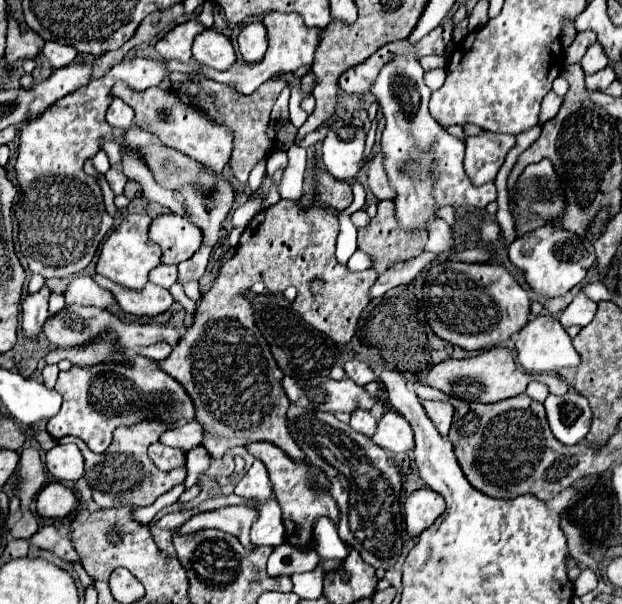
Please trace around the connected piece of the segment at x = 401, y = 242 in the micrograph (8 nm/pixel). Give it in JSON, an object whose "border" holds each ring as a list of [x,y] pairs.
{"border":[[[379,201],[379,211],[371,219],[369,227],[359,229],[359,249],[365,251],[365,253],[369,253],[375,259],[375,267],[373,269],[377,273],[387,271],[397,261],[421,255],[425,243],[427,243],[427,231],[423,231],[423,229],[411,229],[411,231],[407,231],[407,229],[399,227],[397,217],[395,217],[395,203],[393,201]]]}

